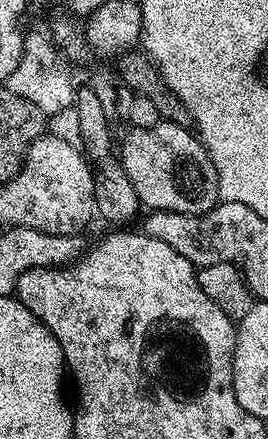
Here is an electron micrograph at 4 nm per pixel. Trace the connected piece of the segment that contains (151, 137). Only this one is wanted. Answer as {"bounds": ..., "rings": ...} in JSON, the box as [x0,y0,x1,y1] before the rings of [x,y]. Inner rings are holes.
{"bounds":[123,121,221,214],"rings":[[[162,121],[155,128],[143,128],[142,130],[130,129],[129,135],[125,138],[125,154],[123,150],[123,165],[125,168],[151,168],[155,164],[155,178],[130,178],[134,185],[135,192],[142,207],[150,211],[170,210],[180,214],[205,214],[214,206],[218,205],[221,193],[219,192],[219,179],[215,172],[215,164],[209,158],[201,144],[200,137],[194,136],[183,126],[177,126],[173,122]],[[179,156],[191,156],[207,164],[205,170],[209,170],[209,176],[205,178],[161,178],[159,166],[163,164],[173,164],[175,158]],[[151,158],[163,158],[163,160],[153,160]],[[149,206],[149,207],[147,207]]]}

